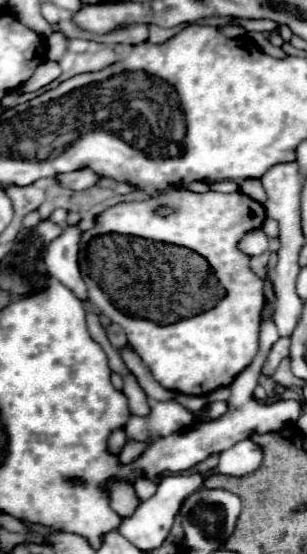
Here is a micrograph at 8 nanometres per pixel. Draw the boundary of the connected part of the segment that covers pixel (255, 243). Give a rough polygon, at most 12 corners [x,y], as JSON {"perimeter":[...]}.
{"perimeter":[[262,229],[250,231],[240,249],[254,257],[268,249]]}

